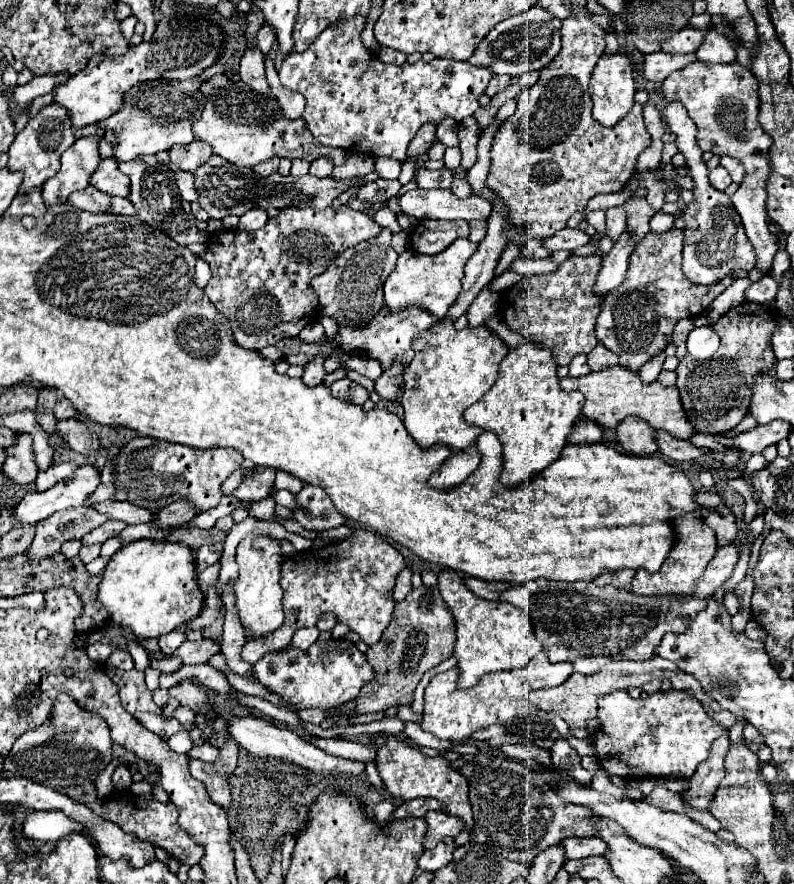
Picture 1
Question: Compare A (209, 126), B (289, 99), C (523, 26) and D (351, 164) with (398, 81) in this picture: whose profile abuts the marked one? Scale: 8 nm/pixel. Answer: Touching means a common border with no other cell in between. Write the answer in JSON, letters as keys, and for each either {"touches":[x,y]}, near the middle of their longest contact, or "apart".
{"A":{"touches":[310,131]},"B":{"touches":[292,90]},"C":{"touches":[481,65]},"D":{"touches":[364,154]}}

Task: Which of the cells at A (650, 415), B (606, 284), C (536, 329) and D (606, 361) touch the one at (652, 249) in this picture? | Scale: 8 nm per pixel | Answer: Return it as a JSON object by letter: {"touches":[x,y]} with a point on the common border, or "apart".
{"A":{"touches":[628,369]},"B":{"touches":[626,272]},"C":{"touches":[596,321]},"D":{"touches":[612,352]}}

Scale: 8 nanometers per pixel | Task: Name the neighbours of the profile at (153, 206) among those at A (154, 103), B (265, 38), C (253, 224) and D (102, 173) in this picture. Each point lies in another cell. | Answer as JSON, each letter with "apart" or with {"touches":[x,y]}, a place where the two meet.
{"A":{"touches":[133,158]},"B":"apart","C":"apart","D":{"touches":[124,174]}}

